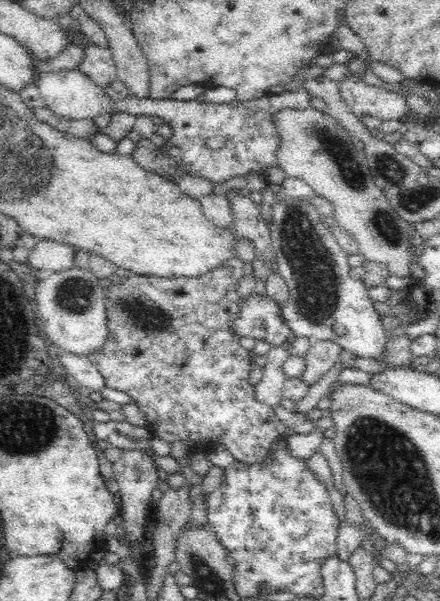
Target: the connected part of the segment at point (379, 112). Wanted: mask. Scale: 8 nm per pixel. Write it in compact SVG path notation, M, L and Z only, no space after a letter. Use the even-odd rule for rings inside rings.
M354 75L337 82L339 92L349 110L361 119L364 115L372 115L385 120L403 119L409 111L406 100L401 94L369 85L363 78Z

